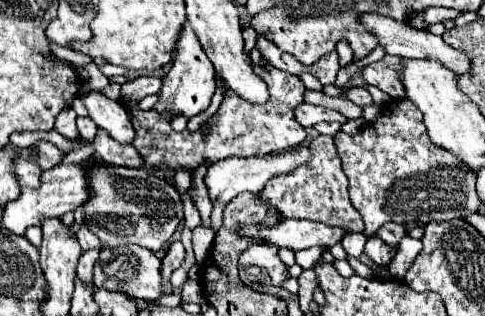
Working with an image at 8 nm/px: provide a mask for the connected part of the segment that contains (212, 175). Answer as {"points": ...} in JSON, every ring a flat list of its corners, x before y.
{"points":[[305,145,293,149,293,151,285,151,285,153,277,153,277,155,261,155,261,157,229,157,223,161,217,161,209,167,207,175,205,175,205,185,209,191,209,199,213,203,213,211,211,211,211,229,216,235,217,231,223,223,223,211,225,205,237,197,243,191,251,191,257,193,261,191,261,187,265,185,265,181,269,181,273,175,281,175,281,173,289,173,293,171,293,167,307,163,309,159,309,149]]}

